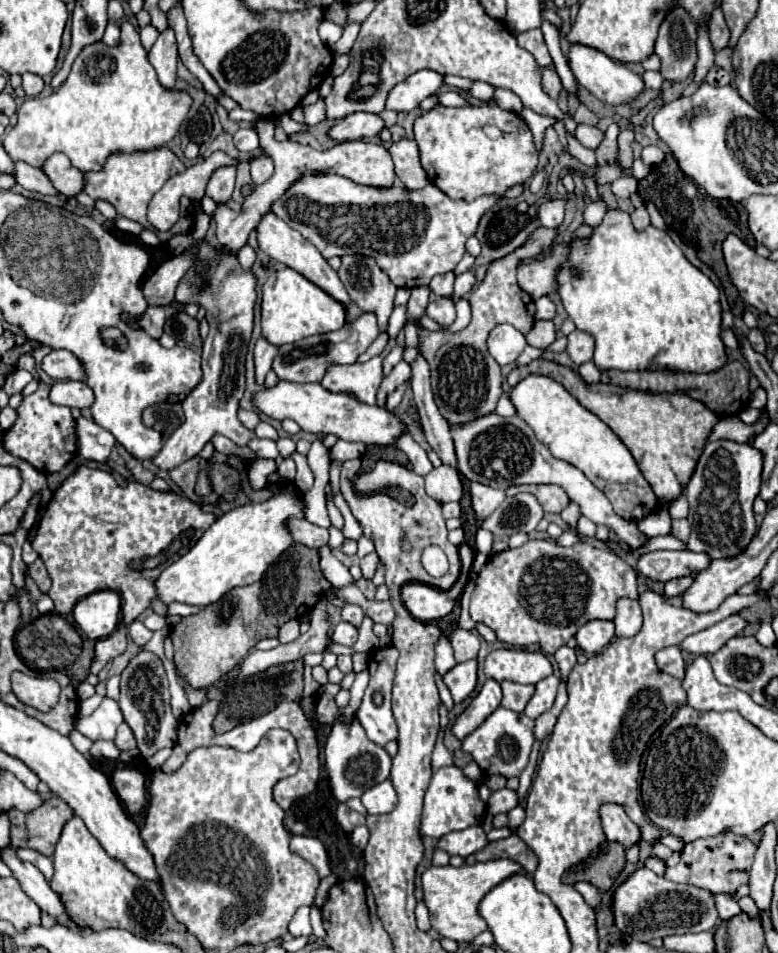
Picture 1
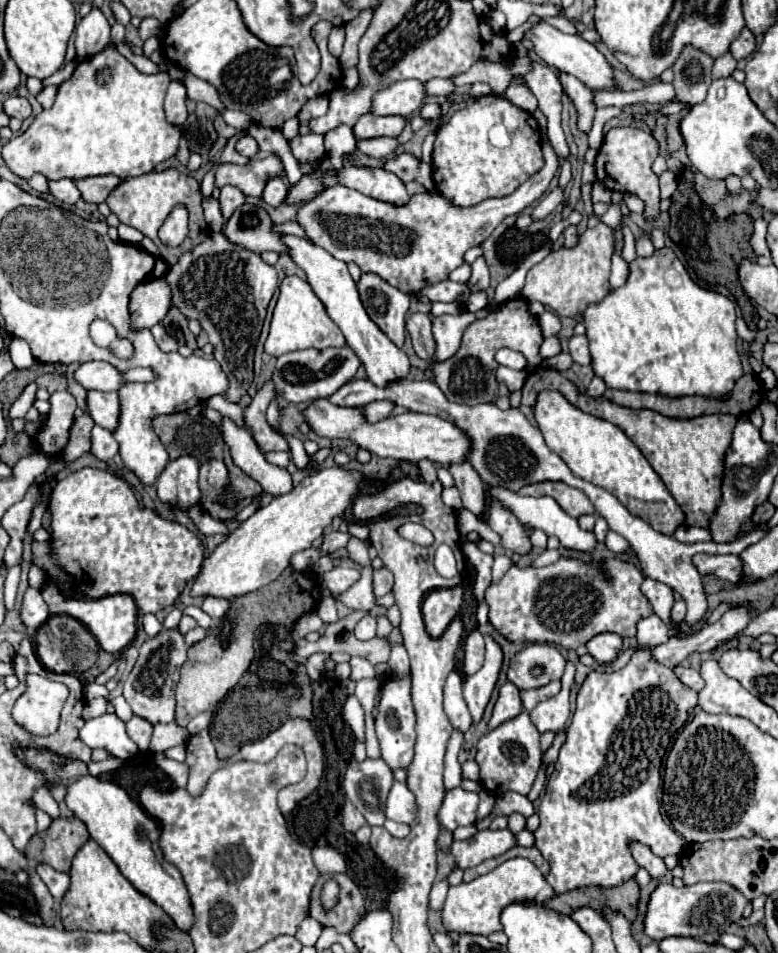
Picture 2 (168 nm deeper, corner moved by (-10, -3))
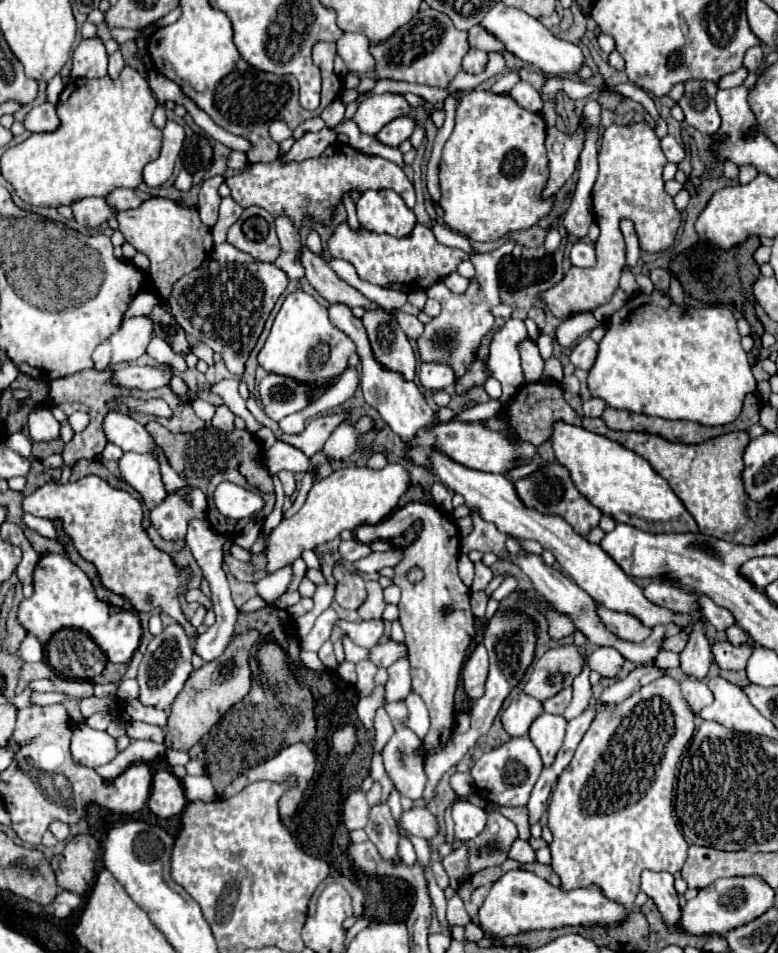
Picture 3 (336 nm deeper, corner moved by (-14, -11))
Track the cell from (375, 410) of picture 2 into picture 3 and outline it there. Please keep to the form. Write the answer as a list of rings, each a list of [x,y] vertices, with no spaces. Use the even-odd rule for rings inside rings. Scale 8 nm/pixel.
[[[369,415],[361,417],[355,425],[347,425],[347,423],[341,423],[327,439],[325,447],[323,447],[323,455],[327,459],[335,459],[335,461],[341,461],[341,459],[347,459],[349,455],[353,455],[355,447],[357,447],[357,441],[359,441],[359,435],[363,433],[369,433],[373,429],[373,419]]]

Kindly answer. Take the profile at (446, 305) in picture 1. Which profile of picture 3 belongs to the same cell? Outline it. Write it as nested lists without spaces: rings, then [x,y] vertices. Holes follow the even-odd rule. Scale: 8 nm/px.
[[[423,363],[419,369],[419,381],[427,391],[441,391],[455,383],[455,375],[447,365]]]

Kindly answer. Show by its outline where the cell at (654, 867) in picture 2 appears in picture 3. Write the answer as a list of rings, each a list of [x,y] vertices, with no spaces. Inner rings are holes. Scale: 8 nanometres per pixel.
[[[643,871],[641,873],[641,891],[647,893],[655,901],[667,929],[681,933],[681,929],[679,929],[681,907],[679,907],[679,897],[673,887],[673,875]]]

